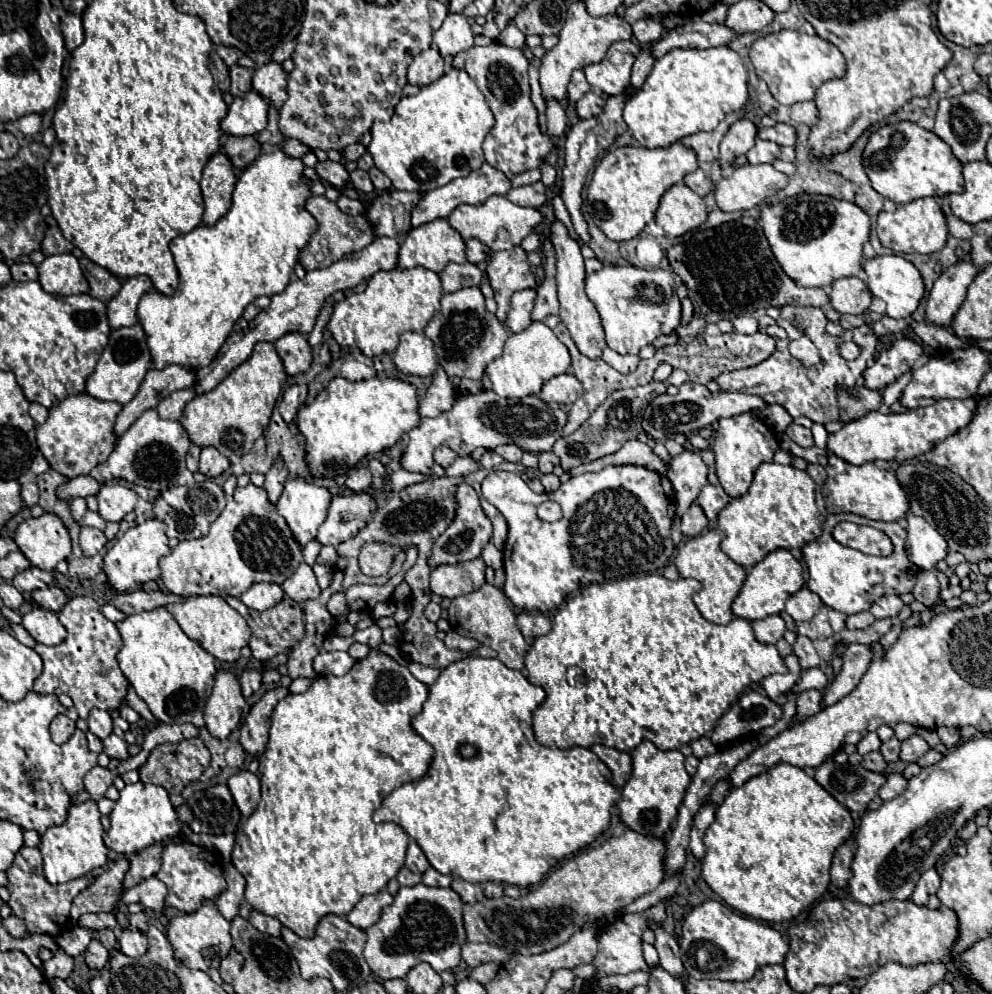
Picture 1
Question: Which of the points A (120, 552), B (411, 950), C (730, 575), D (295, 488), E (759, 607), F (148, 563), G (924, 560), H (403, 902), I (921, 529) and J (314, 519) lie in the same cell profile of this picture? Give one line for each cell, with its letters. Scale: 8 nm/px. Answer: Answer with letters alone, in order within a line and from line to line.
A F
B H
C
D J
E
G I

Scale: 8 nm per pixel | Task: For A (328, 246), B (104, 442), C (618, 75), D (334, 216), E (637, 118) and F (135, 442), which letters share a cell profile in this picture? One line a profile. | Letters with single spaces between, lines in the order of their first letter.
A D
B
C
E
F

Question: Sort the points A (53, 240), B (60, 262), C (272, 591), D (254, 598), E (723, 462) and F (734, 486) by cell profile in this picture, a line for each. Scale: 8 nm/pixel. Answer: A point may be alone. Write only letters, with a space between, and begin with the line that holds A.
A
B
C D
E F

